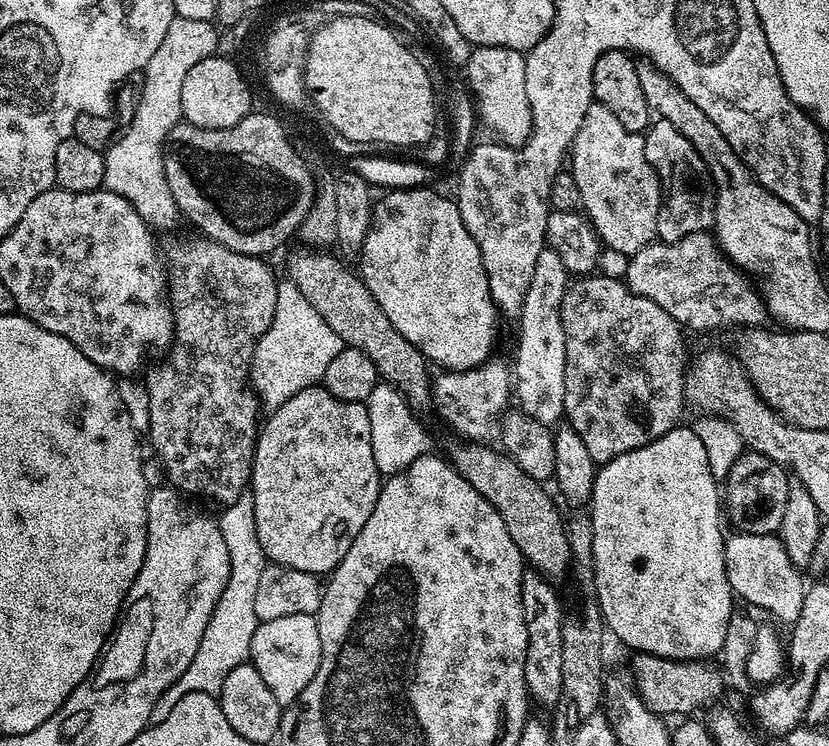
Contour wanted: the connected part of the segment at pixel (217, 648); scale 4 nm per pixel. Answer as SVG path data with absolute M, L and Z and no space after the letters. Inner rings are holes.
M245 494L223 509L218 516L218 523L226 540L226 550L230 550L230 582L226 582L226 590L222 590L222 598L218 598L218 606L214 606L214 614L210 614L210 622L206 622L206 634L202 634L202 642L198 642L198 654L194 654L194 662L186 666L186 674L174 682L154 702L154 710L150 710L149 724L166 722L170 710L182 697L191 692L219 693L222 682L226 682L226 674L234 670L234 666L245 663L251 657L250 642L254 638L254 630L258 623L254 612L254 594L257 593L258 582L266 565L266 557L258 542L258 530L254 526L254 510L252 497Z

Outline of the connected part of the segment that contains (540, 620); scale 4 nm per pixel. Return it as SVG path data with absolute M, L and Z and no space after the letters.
M535 570L525 571L522 578L522 618L526 618L526 686L533 705L541 704L545 710L555 708L562 694L562 630L566 611L560 605L557 585Z

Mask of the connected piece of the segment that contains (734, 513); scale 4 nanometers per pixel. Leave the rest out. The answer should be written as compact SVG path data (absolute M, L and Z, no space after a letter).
M745 450L738 462L730 466L730 474L722 481L722 508L726 520L737 532L771 536L779 533L782 514L786 514L786 498L790 483L789 473L780 464L751 450Z

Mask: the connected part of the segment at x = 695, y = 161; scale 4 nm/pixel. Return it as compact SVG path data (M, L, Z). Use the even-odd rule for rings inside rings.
M653 119L643 133L646 162L660 179L660 209L658 210L657 237L663 243L678 242L688 234L709 231L715 225L716 190L706 170L706 162L698 158L698 150L670 126L668 120Z

